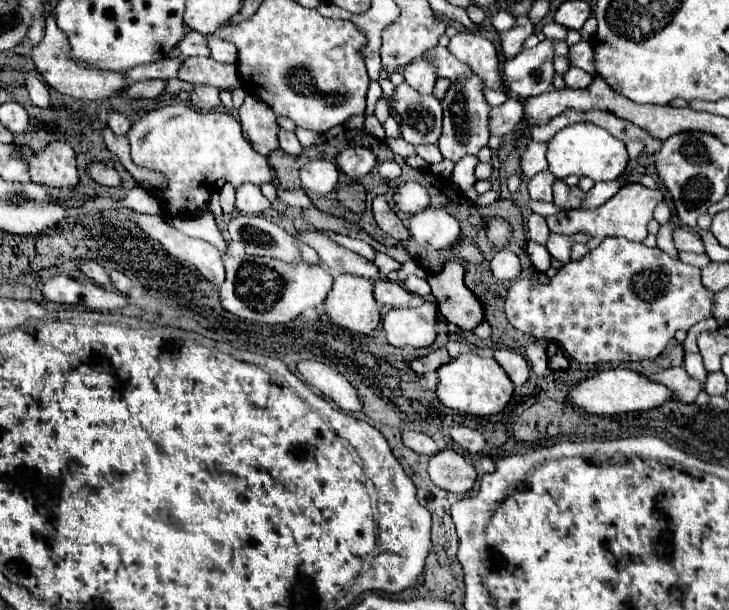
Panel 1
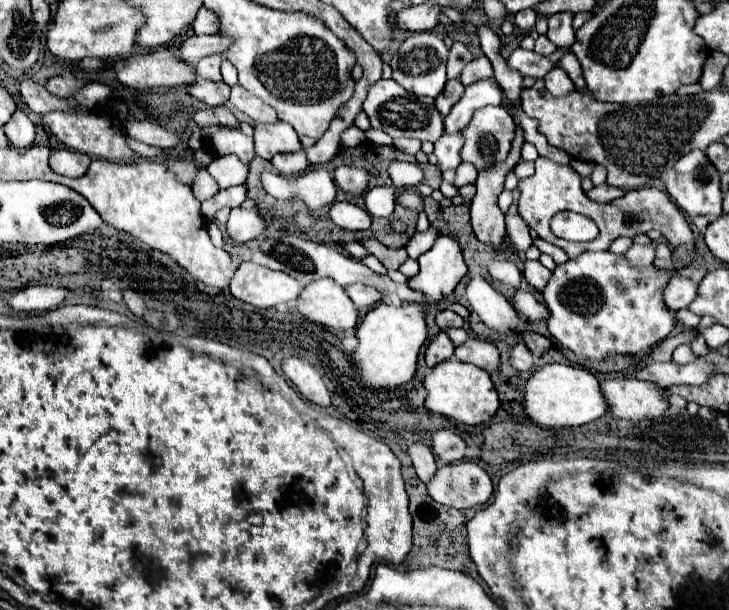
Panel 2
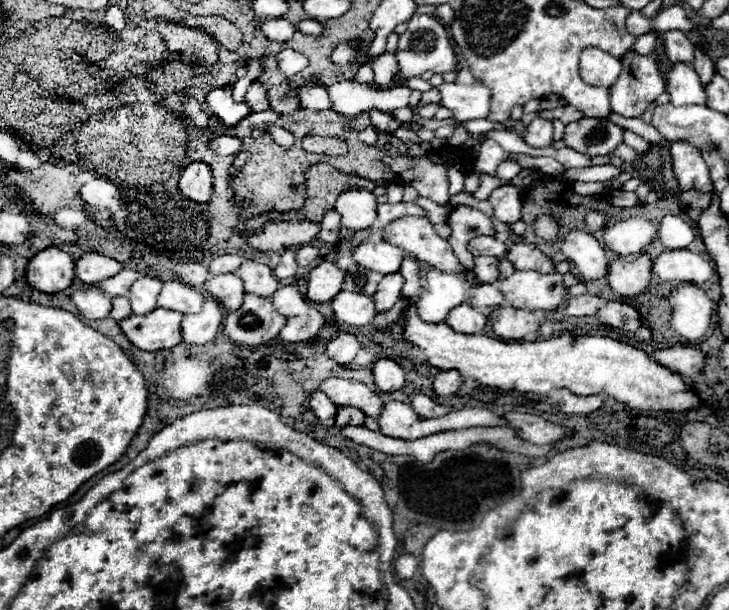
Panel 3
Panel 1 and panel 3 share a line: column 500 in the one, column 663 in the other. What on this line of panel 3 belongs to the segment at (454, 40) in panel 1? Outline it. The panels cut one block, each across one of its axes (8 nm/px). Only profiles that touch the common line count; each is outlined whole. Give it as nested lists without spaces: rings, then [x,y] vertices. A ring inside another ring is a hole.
[[[626,52],[620,60],[622,72],[610,88],[612,112],[624,118],[640,118],[666,88],[660,64],[652,54],[638,56],[634,52]]]

